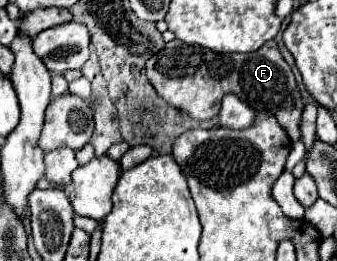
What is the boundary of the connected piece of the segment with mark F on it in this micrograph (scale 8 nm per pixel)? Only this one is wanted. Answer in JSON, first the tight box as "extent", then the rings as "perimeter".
{"extent":[145,38,303,140],"perimeter":[[[175,38],[147,60],[145,74],[163,100],[187,112],[195,120],[209,120],[217,116],[221,108],[221,98],[235,92],[257,112],[273,112],[291,140],[301,138],[299,120],[303,112],[303,102],[297,90],[295,76],[283,60],[275,40],[263,44],[251,54],[217,54],[209,48],[191,46]]]}

